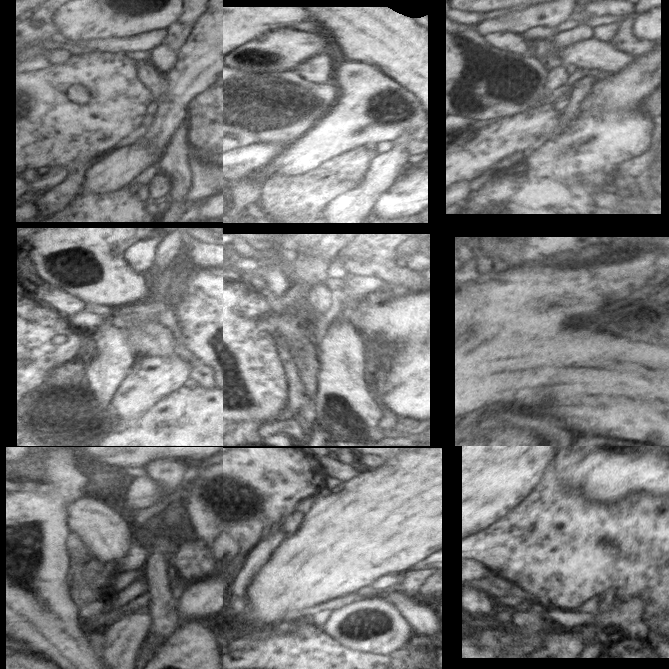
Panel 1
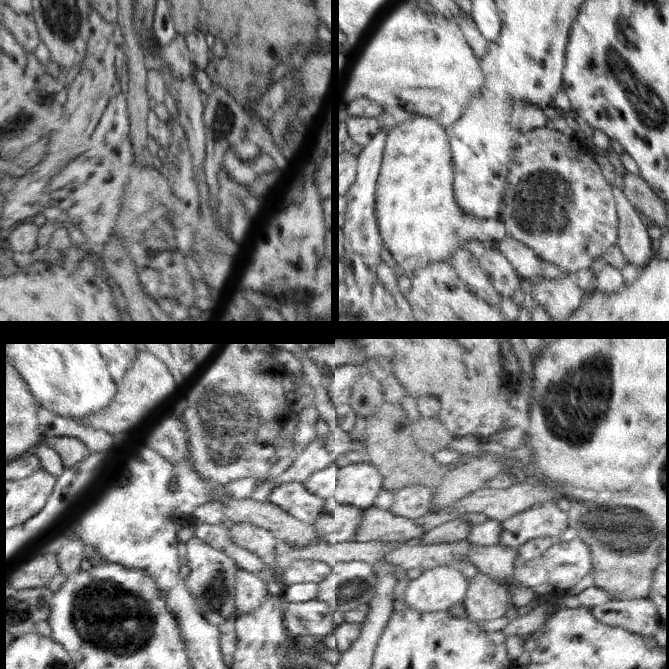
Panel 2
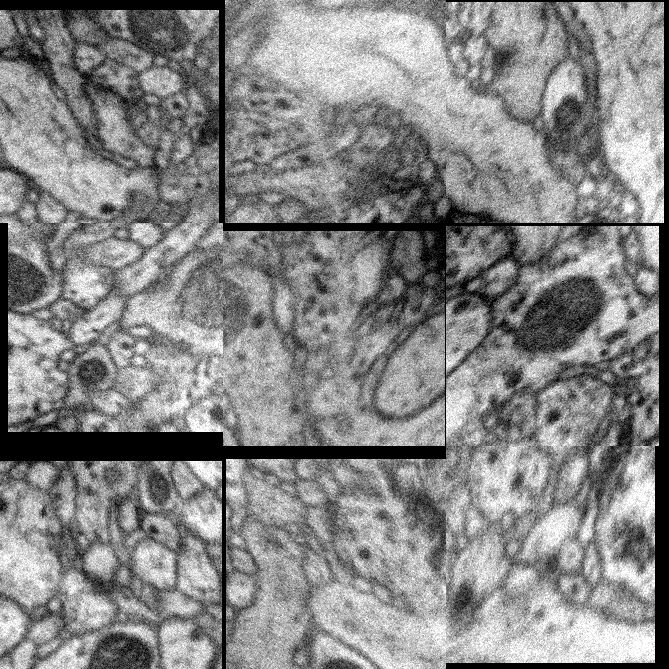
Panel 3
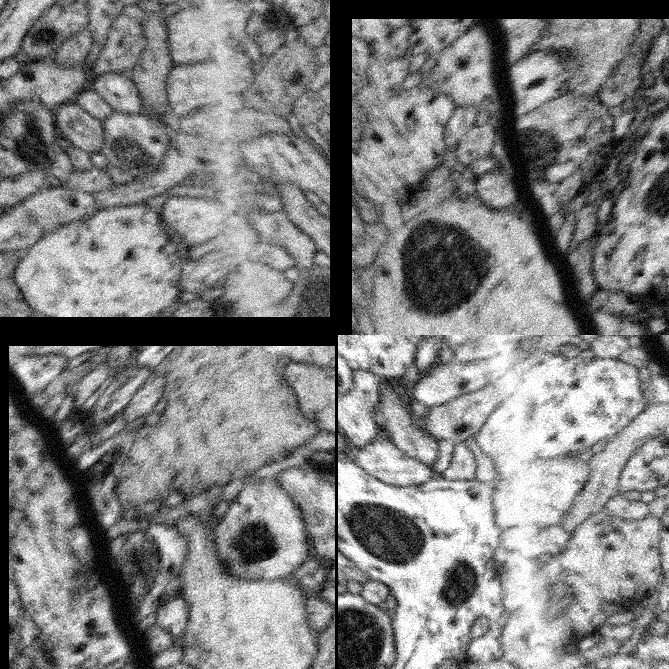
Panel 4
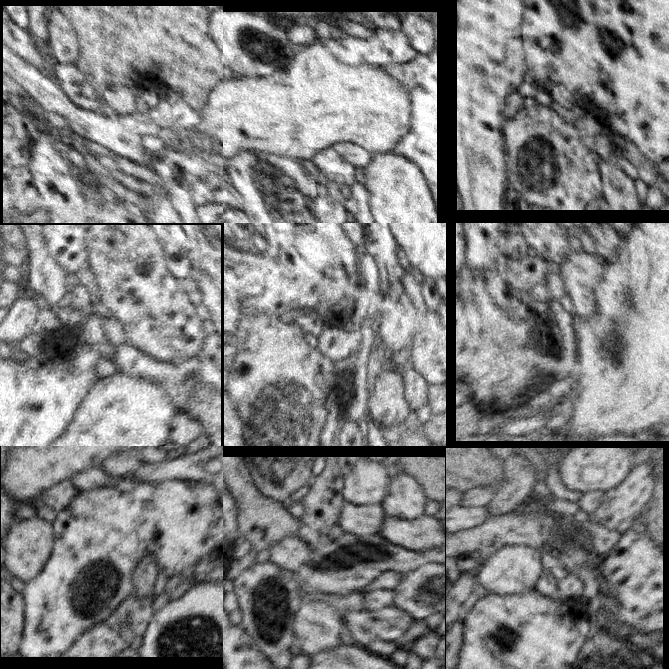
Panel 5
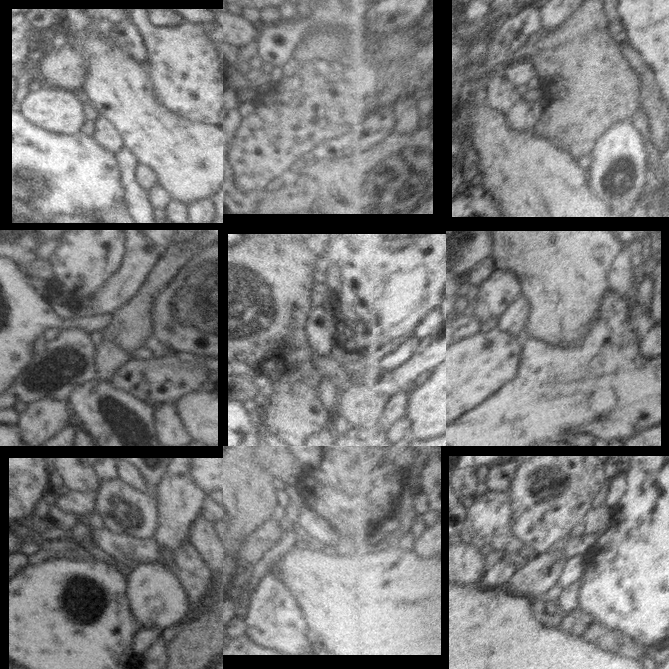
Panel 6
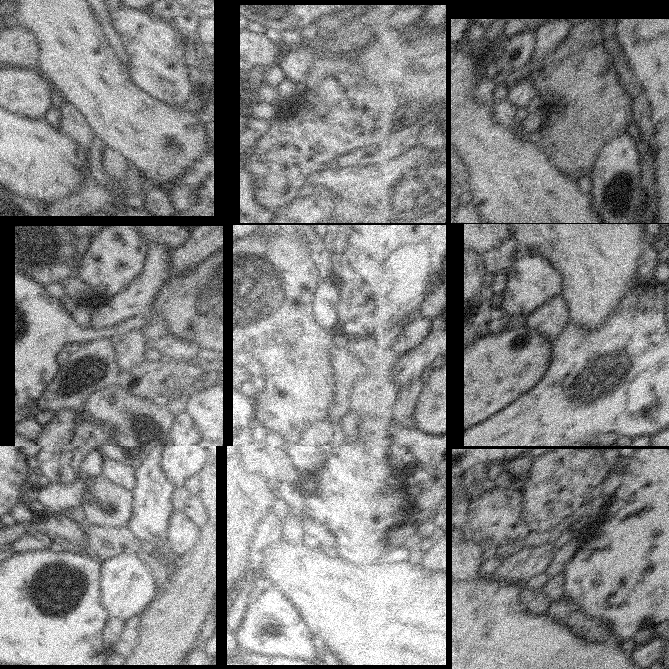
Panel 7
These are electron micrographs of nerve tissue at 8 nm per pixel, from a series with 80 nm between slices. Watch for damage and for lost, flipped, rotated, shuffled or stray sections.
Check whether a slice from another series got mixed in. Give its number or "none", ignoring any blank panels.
1

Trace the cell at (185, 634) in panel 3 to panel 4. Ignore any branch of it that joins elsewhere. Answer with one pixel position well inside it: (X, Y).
(197, 219)

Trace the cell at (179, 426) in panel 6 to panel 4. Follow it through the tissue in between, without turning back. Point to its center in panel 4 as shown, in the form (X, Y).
(190, 36)

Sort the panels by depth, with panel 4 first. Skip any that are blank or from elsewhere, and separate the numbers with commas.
4, 2, 5, 6, 7, 3

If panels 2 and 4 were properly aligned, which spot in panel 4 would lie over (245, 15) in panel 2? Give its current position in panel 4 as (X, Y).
(202, 423)

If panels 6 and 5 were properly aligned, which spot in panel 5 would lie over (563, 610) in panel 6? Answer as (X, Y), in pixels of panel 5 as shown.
(661, 186)

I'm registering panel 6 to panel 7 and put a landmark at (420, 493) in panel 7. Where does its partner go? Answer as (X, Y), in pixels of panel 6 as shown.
(406, 482)

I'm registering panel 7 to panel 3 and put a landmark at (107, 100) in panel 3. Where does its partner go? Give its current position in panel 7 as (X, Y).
(153, 38)

